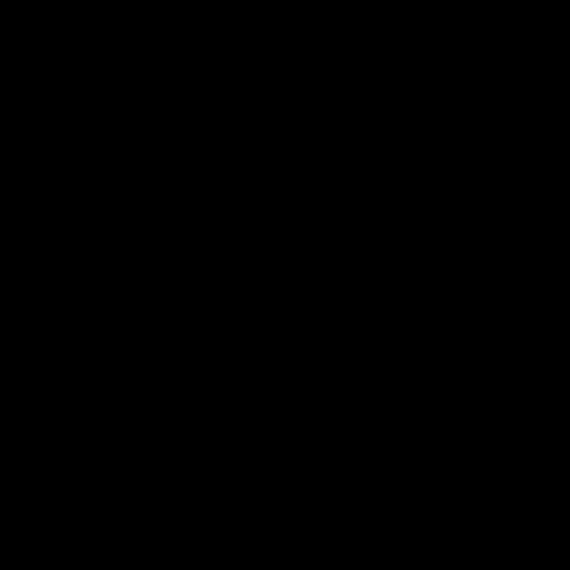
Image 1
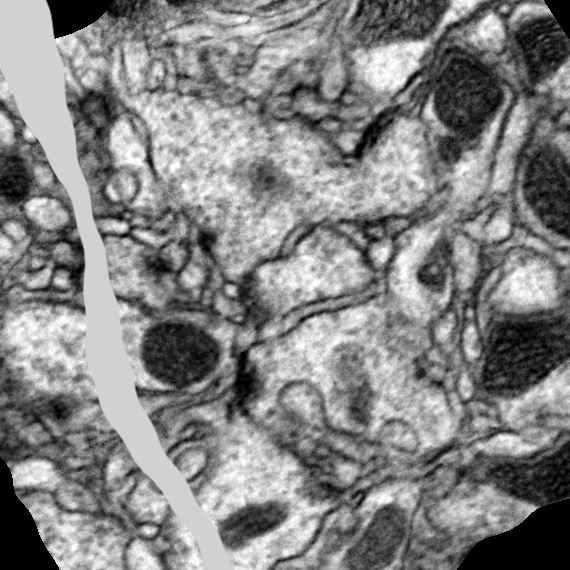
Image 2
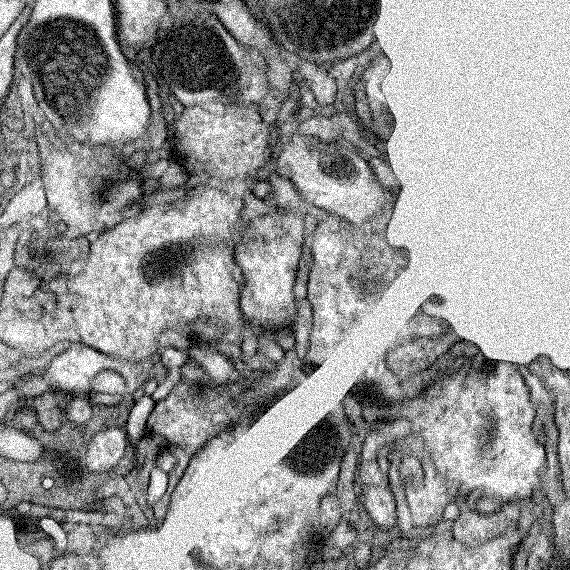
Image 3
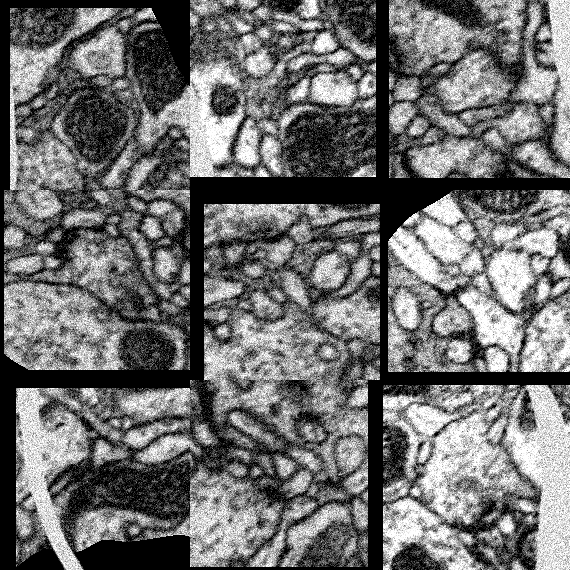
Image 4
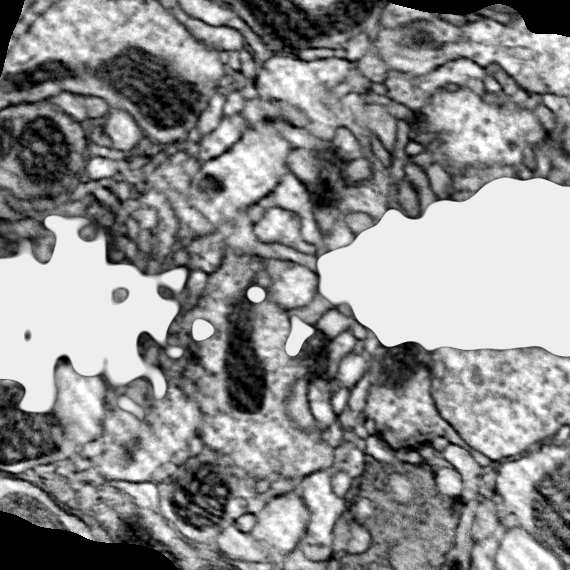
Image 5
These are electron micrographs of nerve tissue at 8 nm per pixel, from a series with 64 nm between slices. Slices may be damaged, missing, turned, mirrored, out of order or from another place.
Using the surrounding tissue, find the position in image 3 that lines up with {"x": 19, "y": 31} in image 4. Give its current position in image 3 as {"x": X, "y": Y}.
{"x": 79, "y": 80}

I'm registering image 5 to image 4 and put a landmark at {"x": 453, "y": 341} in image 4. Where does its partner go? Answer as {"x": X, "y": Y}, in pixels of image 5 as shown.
{"x": 362, "y": 523}

